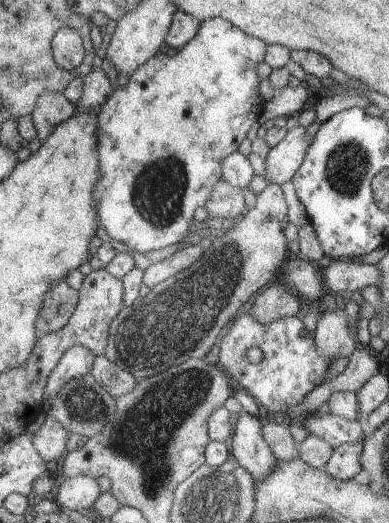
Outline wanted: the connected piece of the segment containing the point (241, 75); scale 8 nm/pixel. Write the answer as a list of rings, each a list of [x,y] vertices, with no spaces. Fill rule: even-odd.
[[[212,18],[201,21],[198,33],[194,39],[185,43],[172,57],[158,52],[144,65],[141,65],[134,73],[129,75],[128,85],[118,87],[111,93],[105,103],[100,106],[97,119],[97,146],[99,149],[99,178],[93,185],[93,202],[99,225],[104,227],[108,237],[124,243],[126,247],[139,253],[156,251],[168,245],[179,243],[188,235],[188,227],[192,221],[194,211],[198,207],[205,207],[211,198],[215,183],[221,179],[222,160],[234,153],[240,143],[246,138],[246,134],[252,123],[256,123],[264,110],[265,101],[261,98],[258,87],[261,78],[258,76],[258,65],[264,61],[267,43],[258,38],[246,35],[241,29],[234,27],[229,21],[222,18]]]

